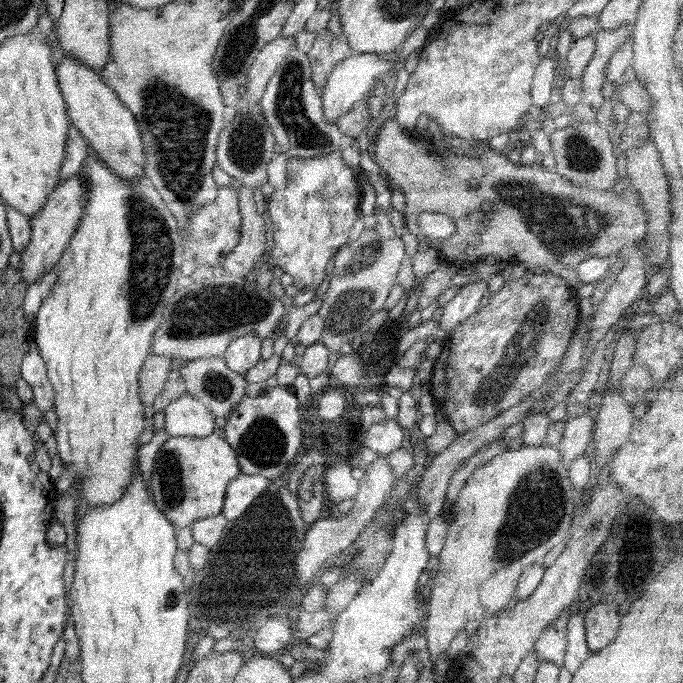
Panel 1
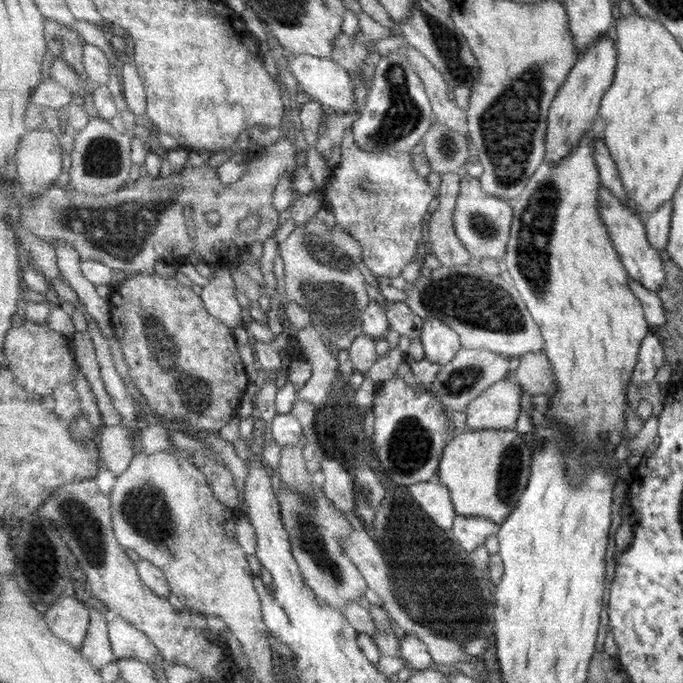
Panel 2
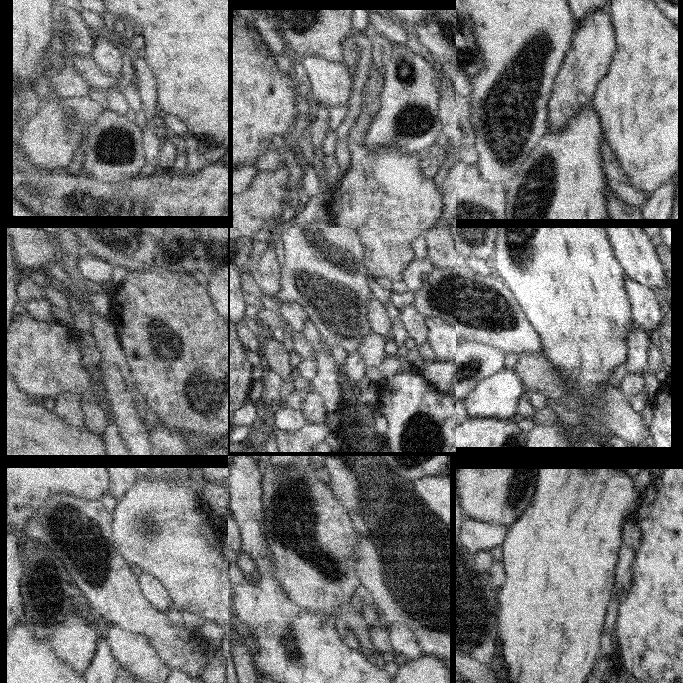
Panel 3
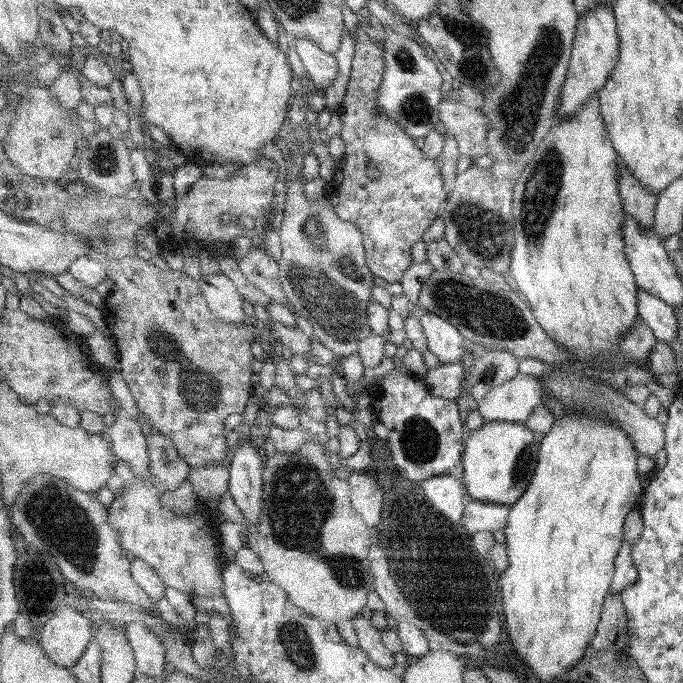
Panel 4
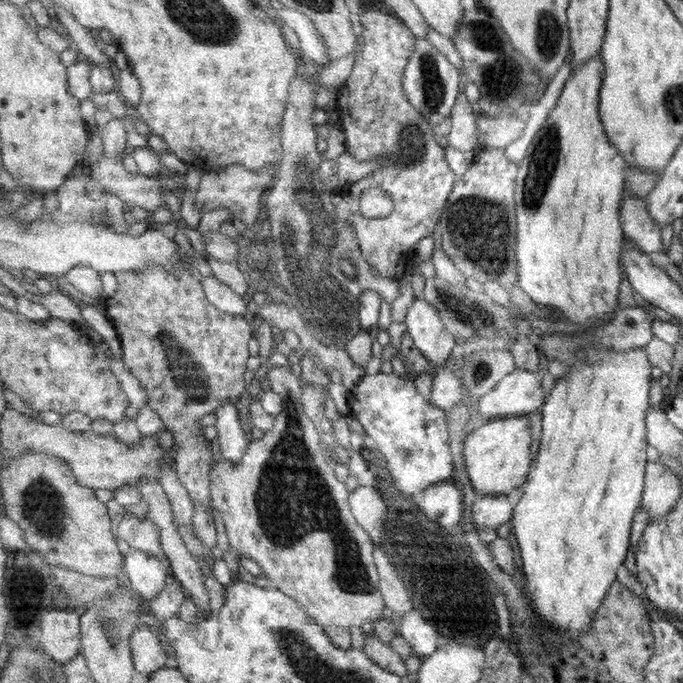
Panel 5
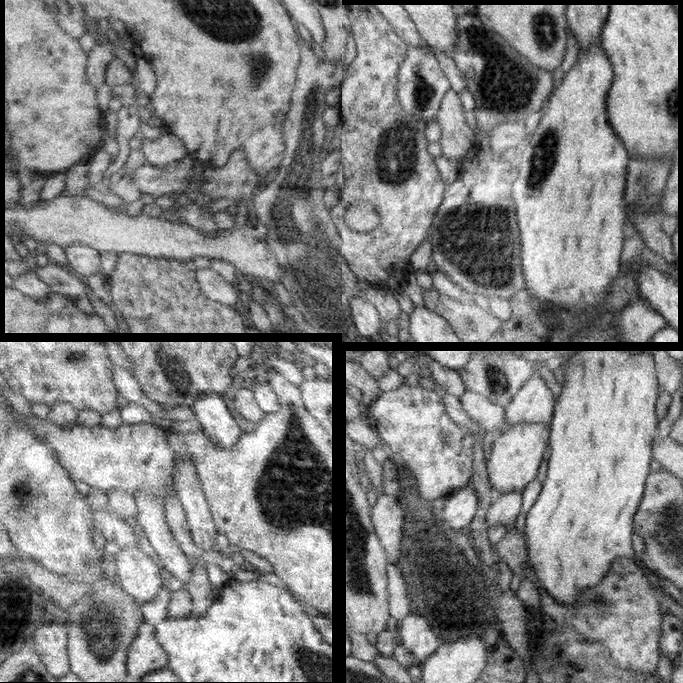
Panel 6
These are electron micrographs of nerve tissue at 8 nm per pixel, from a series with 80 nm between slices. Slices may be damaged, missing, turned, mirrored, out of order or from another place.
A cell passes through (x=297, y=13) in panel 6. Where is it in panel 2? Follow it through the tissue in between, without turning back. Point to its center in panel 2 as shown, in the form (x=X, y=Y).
(x=324, y=81)

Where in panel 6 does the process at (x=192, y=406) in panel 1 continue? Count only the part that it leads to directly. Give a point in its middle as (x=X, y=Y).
(x=535, y=404)

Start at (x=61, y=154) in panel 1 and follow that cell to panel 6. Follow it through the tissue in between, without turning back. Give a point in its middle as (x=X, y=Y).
(x=660, y=75)

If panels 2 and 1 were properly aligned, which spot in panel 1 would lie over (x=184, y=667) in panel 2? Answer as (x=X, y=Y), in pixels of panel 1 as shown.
(x=504, y=669)

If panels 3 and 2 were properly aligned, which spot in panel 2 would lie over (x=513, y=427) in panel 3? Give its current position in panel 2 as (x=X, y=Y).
(x=517, y=433)

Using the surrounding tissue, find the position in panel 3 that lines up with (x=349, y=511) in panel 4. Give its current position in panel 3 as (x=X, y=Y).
(x=343, y=510)

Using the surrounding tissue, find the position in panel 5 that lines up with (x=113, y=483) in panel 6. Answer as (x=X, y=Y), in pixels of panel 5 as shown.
(x=125, y=487)

